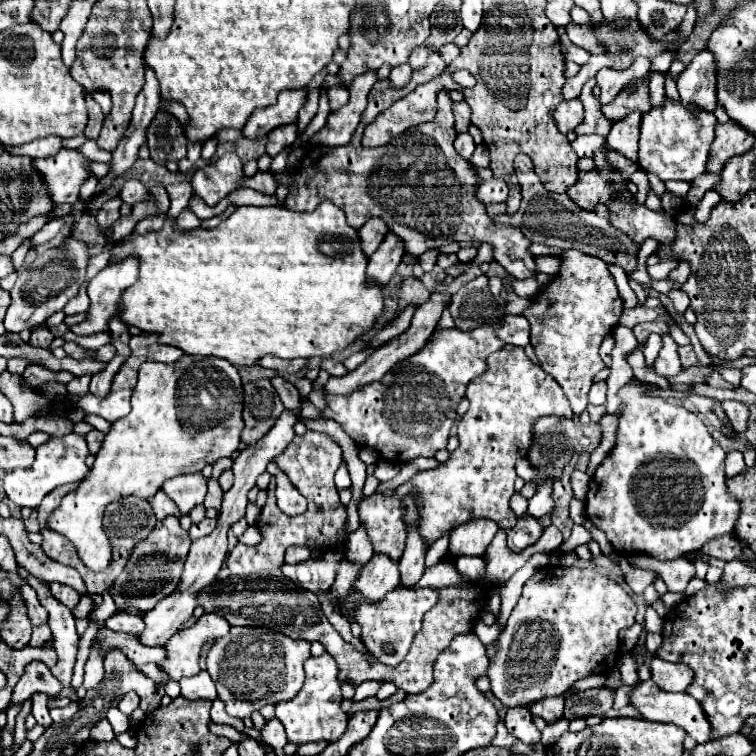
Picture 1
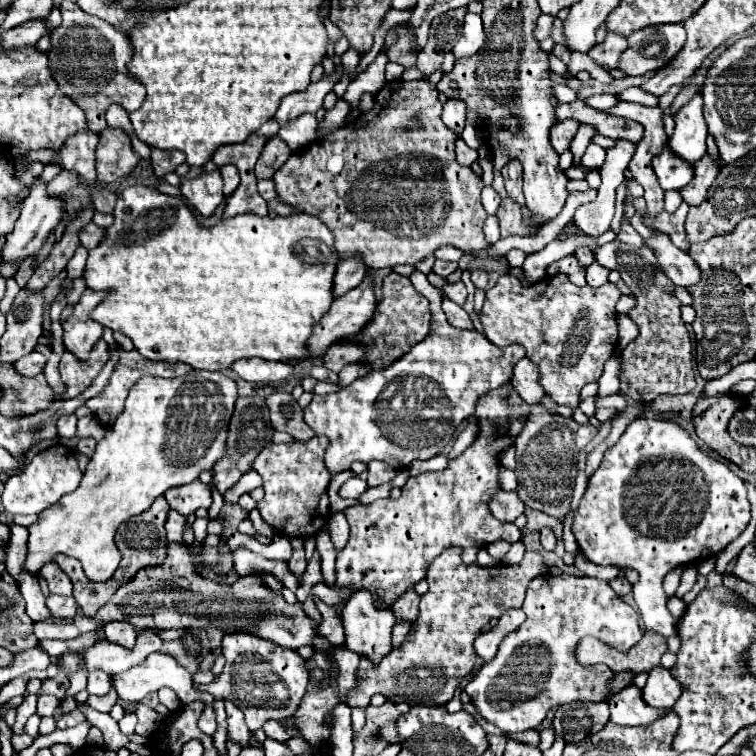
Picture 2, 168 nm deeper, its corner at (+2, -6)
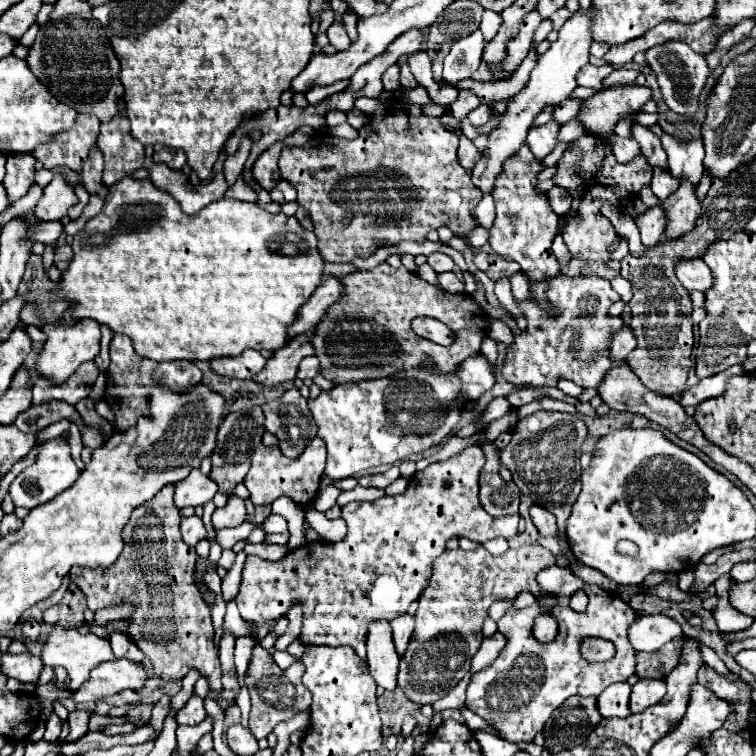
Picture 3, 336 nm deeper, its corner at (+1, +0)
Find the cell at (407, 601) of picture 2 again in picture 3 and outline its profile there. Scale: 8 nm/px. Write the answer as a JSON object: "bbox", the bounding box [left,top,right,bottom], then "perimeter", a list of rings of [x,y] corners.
{"bbox":[391,615,415,657],"perimeter":[[[411,615],[397,617],[395,623],[391,621],[391,629],[393,629],[393,641],[395,641],[397,655],[403,657],[403,653],[407,651],[407,645],[409,645],[411,633],[413,633],[413,629],[415,629],[415,619],[413,619]]]}

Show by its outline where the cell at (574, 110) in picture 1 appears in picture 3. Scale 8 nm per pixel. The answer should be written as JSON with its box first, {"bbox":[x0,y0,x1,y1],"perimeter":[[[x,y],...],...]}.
{"bbox":[527,121,559,157],"perimeter":[[[549,121],[545,125],[539,125],[539,127],[531,127],[531,133],[527,135],[527,147],[531,149],[531,153],[535,157],[547,157],[555,143],[557,143],[557,131],[559,131],[559,123],[555,121]]]}

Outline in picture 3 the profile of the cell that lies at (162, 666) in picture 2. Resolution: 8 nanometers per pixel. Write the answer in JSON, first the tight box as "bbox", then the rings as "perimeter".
{"bbox":[73,659,145,703],"perimeter":[[[127,659],[105,661],[91,671],[89,679],[77,691],[73,691],[73,699],[77,703],[99,701],[115,693],[121,693],[123,689],[137,689],[143,683],[145,683],[143,665],[135,665]]]}

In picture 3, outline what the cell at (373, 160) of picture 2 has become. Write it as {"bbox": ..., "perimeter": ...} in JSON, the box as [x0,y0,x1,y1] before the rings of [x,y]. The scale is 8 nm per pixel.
{"bbox":[279,101,483,263],"perimeter":[[[393,101],[393,109],[383,119],[381,117],[373,117],[367,125],[361,127],[359,137],[353,139],[353,141],[339,139],[339,137],[333,137],[329,133],[317,133],[301,147],[283,147],[281,157],[279,157],[279,169],[281,169],[281,177],[295,187],[299,207],[303,207],[309,213],[309,217],[311,217],[311,221],[315,225],[315,235],[319,239],[319,245],[317,245],[319,247],[319,255],[325,261],[349,263],[355,257],[369,257],[377,249],[375,241],[391,241],[391,243],[399,243],[403,239],[425,241],[427,233],[433,231],[433,229],[439,229],[439,227],[449,227],[455,235],[463,235],[463,233],[467,233],[467,231],[477,227],[475,219],[471,217],[471,209],[481,201],[483,195],[479,193],[479,189],[475,189],[475,185],[471,185],[471,171],[463,169],[459,165],[459,161],[457,161],[457,143],[459,143],[457,133],[449,133],[439,117],[425,117],[421,113],[419,105],[411,105],[411,103],[405,103],[405,101]]]}

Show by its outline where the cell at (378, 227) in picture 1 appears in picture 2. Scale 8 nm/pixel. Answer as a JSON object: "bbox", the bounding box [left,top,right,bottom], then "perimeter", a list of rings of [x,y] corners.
{"bbox":[334,255,368,297],"perimeter":[[[360,255],[340,259],[338,271],[336,271],[336,277],[334,277],[334,297],[344,295],[352,287],[356,287],[364,279],[366,271],[368,271],[368,267],[364,265],[364,259]]]}

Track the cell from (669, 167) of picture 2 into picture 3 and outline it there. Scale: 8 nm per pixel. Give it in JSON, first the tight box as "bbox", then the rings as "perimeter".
{"bbox":[651,169,679,201],"perimeter":[[[655,169],[653,179],[651,179],[651,191],[655,193],[655,197],[657,197],[659,201],[667,199],[667,197],[677,189],[677,187],[679,187],[679,181],[675,181],[675,179],[671,177],[669,171]]]}

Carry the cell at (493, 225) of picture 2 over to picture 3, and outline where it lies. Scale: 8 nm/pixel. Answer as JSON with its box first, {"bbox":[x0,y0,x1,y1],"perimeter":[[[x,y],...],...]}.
{"bbox":[460,227,487,249],"perimeter":[[[475,227],[471,233],[467,233],[467,236],[460,236],[461,238],[467,238],[469,241],[469,245],[473,247],[473,249],[479,249],[479,247],[483,247],[485,243],[487,243],[487,229],[479,229],[479,227]]]}

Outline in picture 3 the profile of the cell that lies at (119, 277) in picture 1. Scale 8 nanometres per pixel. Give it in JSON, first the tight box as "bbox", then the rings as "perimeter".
{"bbox":[35,315,101,385],"perimeter":[[[67,315],[63,317],[61,325],[45,325],[43,333],[47,335],[45,341],[45,349],[41,351],[41,355],[37,357],[35,363],[35,371],[49,379],[51,385],[61,385],[65,383],[65,379],[85,361],[93,361],[99,355],[99,341],[101,341],[101,331],[99,325],[95,321],[81,321],[79,325],[75,325]]]}

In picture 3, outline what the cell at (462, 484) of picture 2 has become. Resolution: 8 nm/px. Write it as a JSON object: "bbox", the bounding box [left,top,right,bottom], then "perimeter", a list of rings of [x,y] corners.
{"bbox":[237,445,519,661],"perimeter":[[[469,445],[459,455],[447,461],[431,463],[425,471],[409,479],[409,489],[395,497],[381,497],[371,503],[349,503],[343,507],[343,519],[347,521],[347,535],[337,543],[311,541],[299,549],[289,551],[279,561],[265,561],[257,555],[249,555],[243,567],[241,591],[237,595],[237,607],[247,623],[267,625],[269,633],[275,633],[275,623],[287,615],[293,603],[303,603],[303,625],[299,639],[305,645],[349,645],[363,661],[367,661],[367,631],[373,621],[393,621],[405,615],[409,605],[427,587],[433,561],[445,551],[445,543],[451,537],[467,537],[475,543],[485,543],[495,537],[517,535],[519,515],[491,517],[479,503],[479,471],[483,467],[483,451]]]}

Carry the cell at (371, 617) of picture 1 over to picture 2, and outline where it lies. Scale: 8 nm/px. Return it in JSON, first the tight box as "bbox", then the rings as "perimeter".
{"bbox":[392,621,412,647],"perimeter":[[[396,621],[396,625],[392,627],[392,647],[400,647],[406,639],[406,635],[410,633],[412,629],[412,623],[410,621]]]}

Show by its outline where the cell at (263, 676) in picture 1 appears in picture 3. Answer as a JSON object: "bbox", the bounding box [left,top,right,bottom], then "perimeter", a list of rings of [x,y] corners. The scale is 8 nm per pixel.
{"bbox":[245,641,311,737],"perimeter":[[[257,641],[253,649],[253,659],[249,663],[249,675],[245,681],[249,683],[249,693],[251,693],[251,713],[249,713],[249,729],[255,737],[267,737],[277,723],[283,723],[291,719],[293,715],[307,711],[311,705],[311,693],[309,689],[301,683],[305,669],[301,661],[295,661],[287,671],[281,671],[277,663],[269,657],[269,653],[261,647]]]}

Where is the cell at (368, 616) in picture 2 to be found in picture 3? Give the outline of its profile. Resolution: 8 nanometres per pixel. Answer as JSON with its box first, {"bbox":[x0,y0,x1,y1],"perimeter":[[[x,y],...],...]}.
{"bbox":[367,621,399,691],"perimeter":[[[375,621],[375,625],[369,627],[367,663],[369,675],[379,687],[387,691],[393,691],[397,687],[399,655],[395,653],[395,645],[391,641],[391,627],[387,621]]]}

